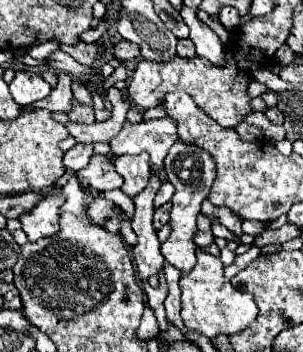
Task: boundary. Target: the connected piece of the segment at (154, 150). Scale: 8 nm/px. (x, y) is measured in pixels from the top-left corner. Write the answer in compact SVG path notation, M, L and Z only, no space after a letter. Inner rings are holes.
M172 118L146 120L140 124L124 122L122 132L114 140L110 140L110 148L116 156L140 154L142 150L146 150L150 154L150 166L154 176L158 176L162 182L168 182L164 158L176 140L178 134Z

